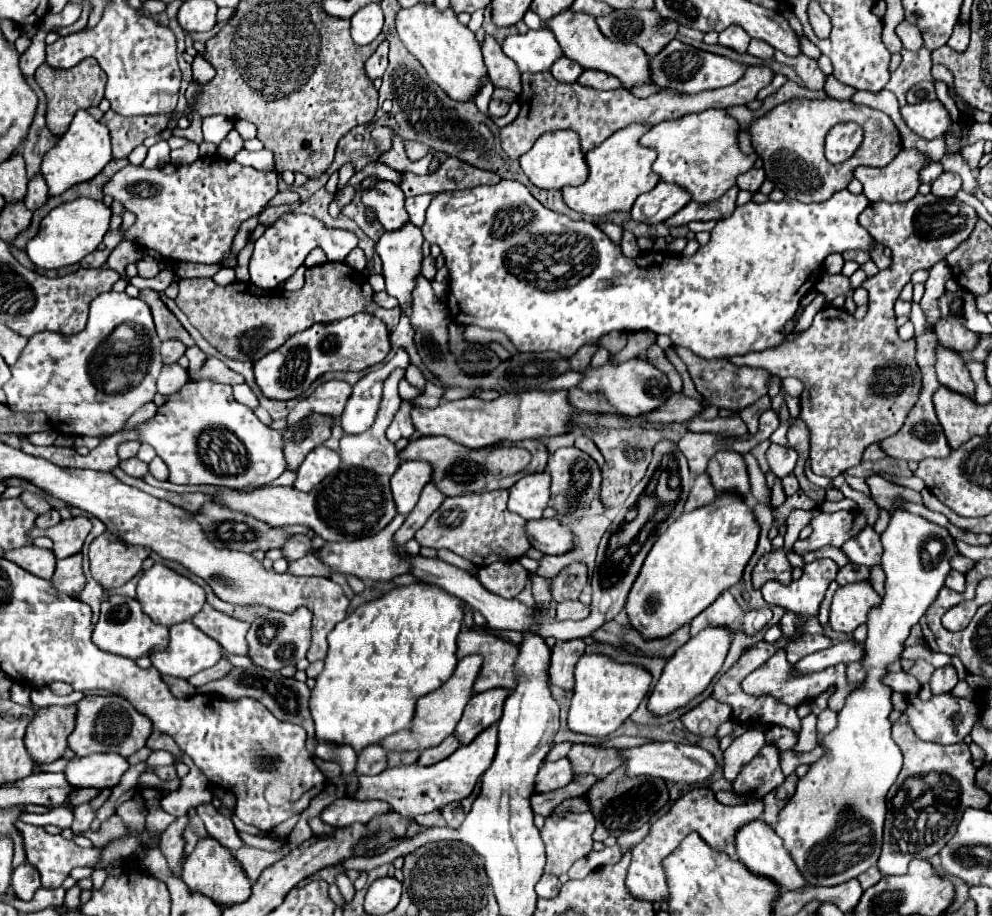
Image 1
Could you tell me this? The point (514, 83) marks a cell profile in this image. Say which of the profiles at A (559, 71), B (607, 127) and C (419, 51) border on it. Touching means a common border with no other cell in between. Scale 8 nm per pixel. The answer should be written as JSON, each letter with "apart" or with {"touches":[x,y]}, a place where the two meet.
{"A":"apart","B":{"touches":[521,84]},"C":{"touches":[483,61]}}

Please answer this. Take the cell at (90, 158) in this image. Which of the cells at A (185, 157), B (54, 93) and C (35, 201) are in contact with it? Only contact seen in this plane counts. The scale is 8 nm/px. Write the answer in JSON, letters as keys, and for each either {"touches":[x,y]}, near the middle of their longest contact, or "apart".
{"A":"apart","B":{"touches":[71,121]},"C":{"touches":[46,184]}}

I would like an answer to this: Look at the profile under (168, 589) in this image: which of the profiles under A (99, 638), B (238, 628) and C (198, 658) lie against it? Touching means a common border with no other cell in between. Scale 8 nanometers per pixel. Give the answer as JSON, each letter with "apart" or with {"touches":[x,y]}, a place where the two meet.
{"A":{"touches":[148,616]},"B":{"touches":[199,611]},"C":{"touches":[180,622]}}

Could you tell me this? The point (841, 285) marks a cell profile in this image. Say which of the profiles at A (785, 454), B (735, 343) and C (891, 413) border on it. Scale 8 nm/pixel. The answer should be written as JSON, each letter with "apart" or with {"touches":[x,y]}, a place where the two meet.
{"A":"apart","B":{"touches":[817,280]},"C":{"touches":[848,311]}}

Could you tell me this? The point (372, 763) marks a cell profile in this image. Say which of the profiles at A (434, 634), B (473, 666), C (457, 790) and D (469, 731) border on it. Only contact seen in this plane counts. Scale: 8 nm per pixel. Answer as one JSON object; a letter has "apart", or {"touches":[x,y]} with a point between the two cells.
{"A":{"touches":[368,746]},"B":{"touches":[383,747]},"C":{"touches":[374,774]},"D":"apart"}

